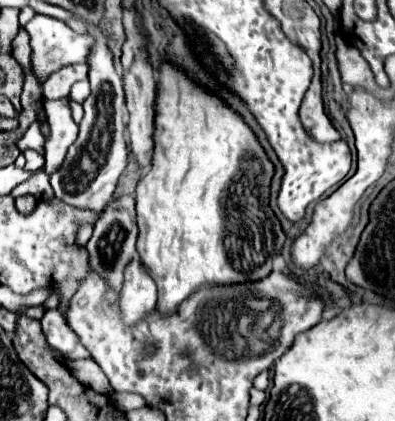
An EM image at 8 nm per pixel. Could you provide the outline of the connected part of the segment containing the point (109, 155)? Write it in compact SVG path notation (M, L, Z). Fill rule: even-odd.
M87 21L83 23L87 25L87 33L93 37L93 49L87 61L91 95L83 103L85 117L79 125L79 137L69 147L63 165L49 175L49 183L57 199L63 199L65 203L77 205L81 209L103 211L105 205L111 201L117 181L129 163L129 151L125 141L127 109L121 73L115 69L115 57L107 47L107 37L97 25L89 25Z

